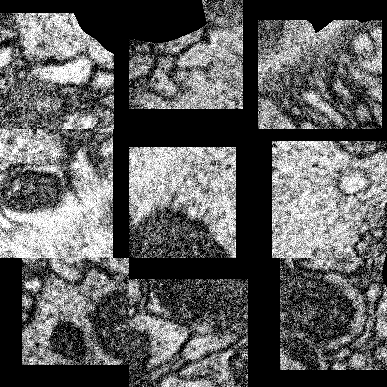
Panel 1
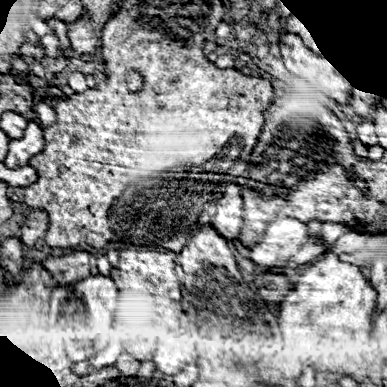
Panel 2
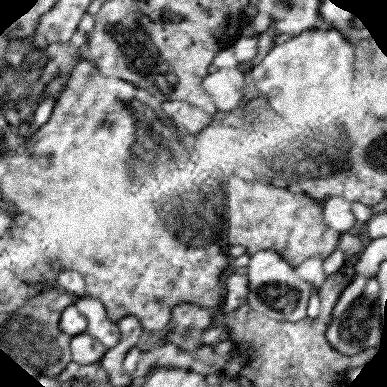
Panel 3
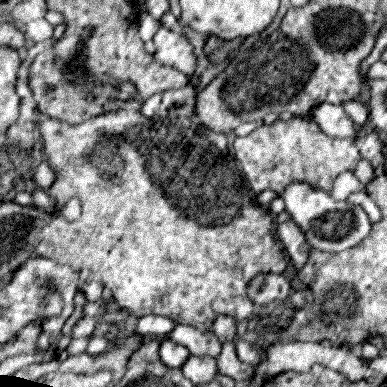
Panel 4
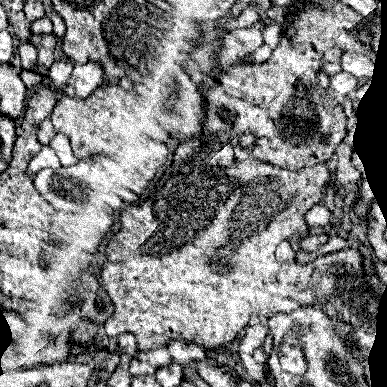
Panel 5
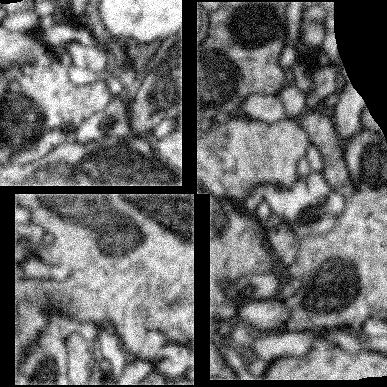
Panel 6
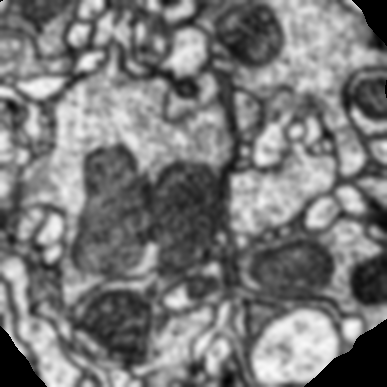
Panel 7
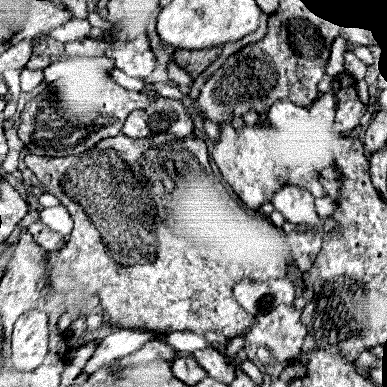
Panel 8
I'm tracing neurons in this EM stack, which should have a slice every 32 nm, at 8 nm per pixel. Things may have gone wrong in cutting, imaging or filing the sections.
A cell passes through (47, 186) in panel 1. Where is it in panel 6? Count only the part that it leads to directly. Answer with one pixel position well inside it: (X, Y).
(311, 215)

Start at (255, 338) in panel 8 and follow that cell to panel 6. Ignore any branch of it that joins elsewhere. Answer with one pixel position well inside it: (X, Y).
(267, 315)

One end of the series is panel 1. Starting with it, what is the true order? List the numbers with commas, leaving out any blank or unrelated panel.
1, 2, 3, 4, 5, 6, 7, 8

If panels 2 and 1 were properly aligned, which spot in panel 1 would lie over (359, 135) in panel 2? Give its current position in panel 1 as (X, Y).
(351, 353)

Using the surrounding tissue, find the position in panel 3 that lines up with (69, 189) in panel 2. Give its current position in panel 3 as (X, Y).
(153, 282)

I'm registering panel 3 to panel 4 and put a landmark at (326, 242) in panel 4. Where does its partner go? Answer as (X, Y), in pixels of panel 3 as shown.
(263, 305)

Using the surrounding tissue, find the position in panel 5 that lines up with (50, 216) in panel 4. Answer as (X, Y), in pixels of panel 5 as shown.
(307, 261)

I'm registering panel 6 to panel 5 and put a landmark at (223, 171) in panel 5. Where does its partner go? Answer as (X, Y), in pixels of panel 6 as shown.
(86, 149)

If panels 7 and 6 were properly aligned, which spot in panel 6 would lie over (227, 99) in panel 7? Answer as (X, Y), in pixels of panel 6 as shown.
(277, 262)

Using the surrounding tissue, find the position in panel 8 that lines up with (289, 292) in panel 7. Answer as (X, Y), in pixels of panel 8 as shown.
(234, 57)

